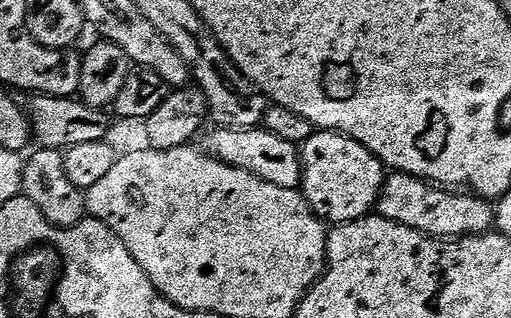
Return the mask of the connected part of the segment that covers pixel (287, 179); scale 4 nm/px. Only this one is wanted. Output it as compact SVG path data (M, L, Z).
M220 128L215 132L208 131L207 146L205 152L214 160L220 160L222 164L243 170L269 182L273 186L282 188L299 188L303 182L303 162L301 152L296 145L289 142L281 142L273 133L258 128Z

